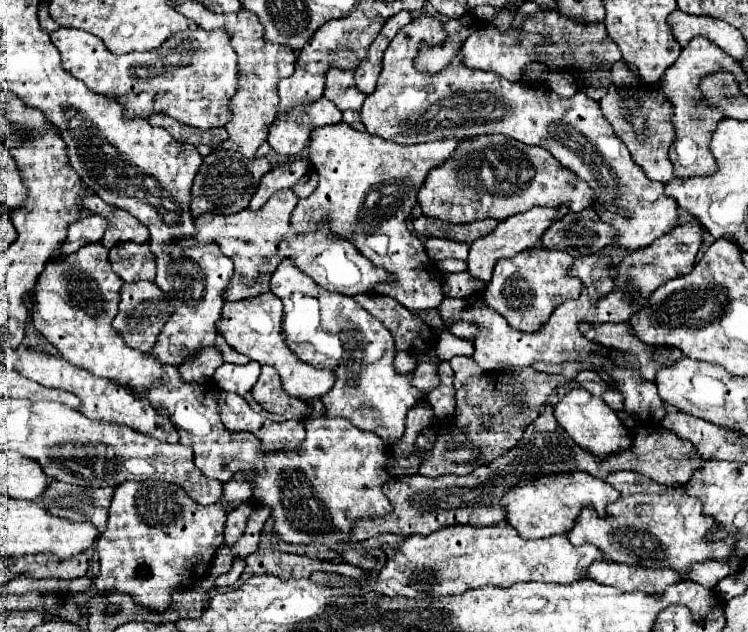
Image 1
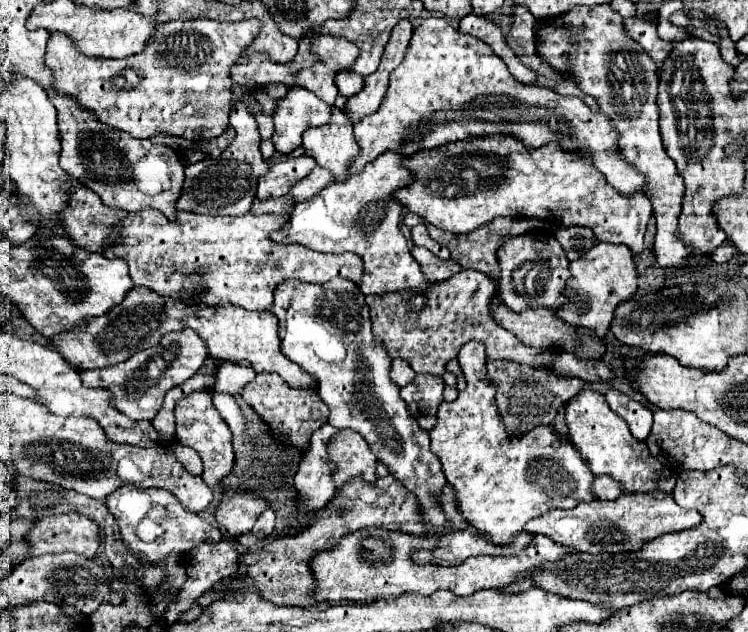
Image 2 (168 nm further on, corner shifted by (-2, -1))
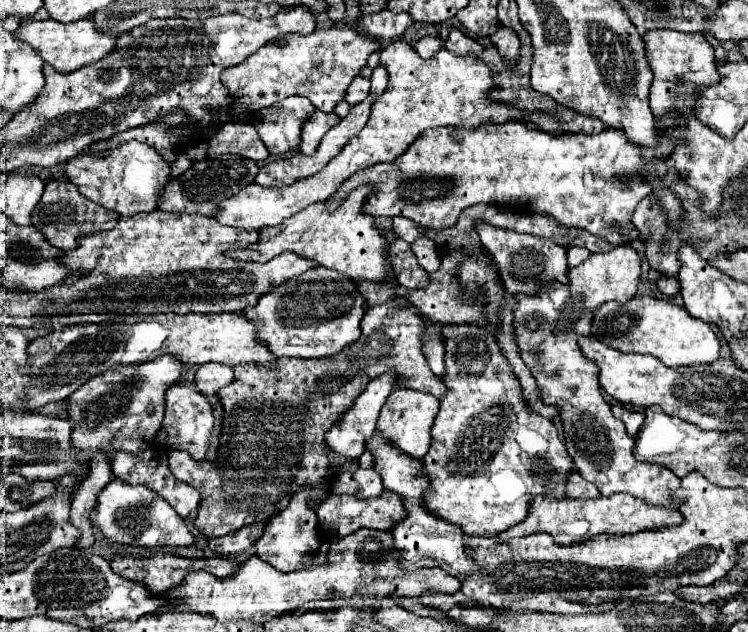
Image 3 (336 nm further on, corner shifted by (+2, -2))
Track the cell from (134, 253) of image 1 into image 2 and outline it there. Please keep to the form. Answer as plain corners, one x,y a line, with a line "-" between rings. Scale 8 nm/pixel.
144,209
140,213
128,213
124,219
120,239
104,257
122,257
130,267
130,277
134,285
144,285
160,295
178,297
178,301
190,303
192,295
198,289
204,289
204,303
212,307
220,305
240,305
250,311
266,311
272,307
272,291
274,287
284,279
298,279
298,281
310,281
310,283
326,283
334,277
350,279
358,283
364,275
364,261
356,257
354,253
340,253
340,255
328,255
318,253
302,245
284,245
270,239
272,231
278,231
284,221
290,219
290,213
274,215
240,215
240,217
220,217
220,215
196,215
178,211
176,221
168,221
160,211
156,209

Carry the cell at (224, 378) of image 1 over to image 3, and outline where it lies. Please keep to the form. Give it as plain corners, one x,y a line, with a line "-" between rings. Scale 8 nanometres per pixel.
204,364
196,372
196,386
202,394
216,394
216,390
232,382
234,372
226,364

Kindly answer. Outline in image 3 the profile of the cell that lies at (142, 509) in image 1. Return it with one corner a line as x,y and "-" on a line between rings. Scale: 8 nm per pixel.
112,478
112,482
100,492
90,520
106,538
124,546
164,548
194,544
194,536
190,534
184,518
180,518
176,510
168,502
164,502
164,498
160,498
160,494
148,490
146,486
126,484
120,478

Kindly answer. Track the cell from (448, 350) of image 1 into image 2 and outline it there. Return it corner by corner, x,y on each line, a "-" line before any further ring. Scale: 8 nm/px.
468,341
460,347
456,359
468,387
456,401
438,407
430,439
434,455
442,461
446,481
456,491
464,519
478,531
488,533
498,545
506,545
524,531
530,519
554,509
574,509
582,501
594,501
592,485
596,477
580,453
552,433
552,425
532,429
524,437
506,435
494,405
494,389
486,381
484,345

